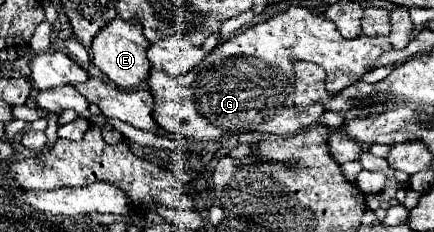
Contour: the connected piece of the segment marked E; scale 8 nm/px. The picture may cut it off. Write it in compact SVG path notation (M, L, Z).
M114 18L114 22L108 22L100 34L94 36L90 44L90 56L92 62L120 88L134 88L140 82L146 82L150 74L150 62L146 58L150 42L142 34L142 26L136 22L126 22L122 18Z

